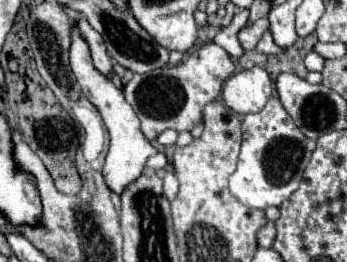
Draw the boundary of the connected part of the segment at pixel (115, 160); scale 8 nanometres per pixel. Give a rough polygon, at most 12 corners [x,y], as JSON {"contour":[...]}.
{"contour":[[72,24],[70,66],[110,134],[102,168],[122,194],[158,152]]}

